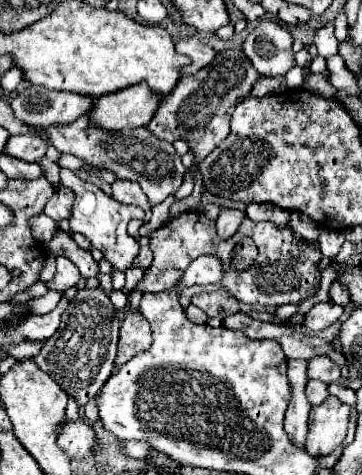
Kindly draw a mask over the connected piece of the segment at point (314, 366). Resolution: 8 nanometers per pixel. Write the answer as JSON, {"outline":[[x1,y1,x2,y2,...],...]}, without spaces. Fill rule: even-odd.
{"outline":[[317,355,317,357,309,359,309,365,307,365,307,377,309,379,319,379,319,381,329,385,329,383,337,381,339,375,341,375,341,369,331,357]]}

